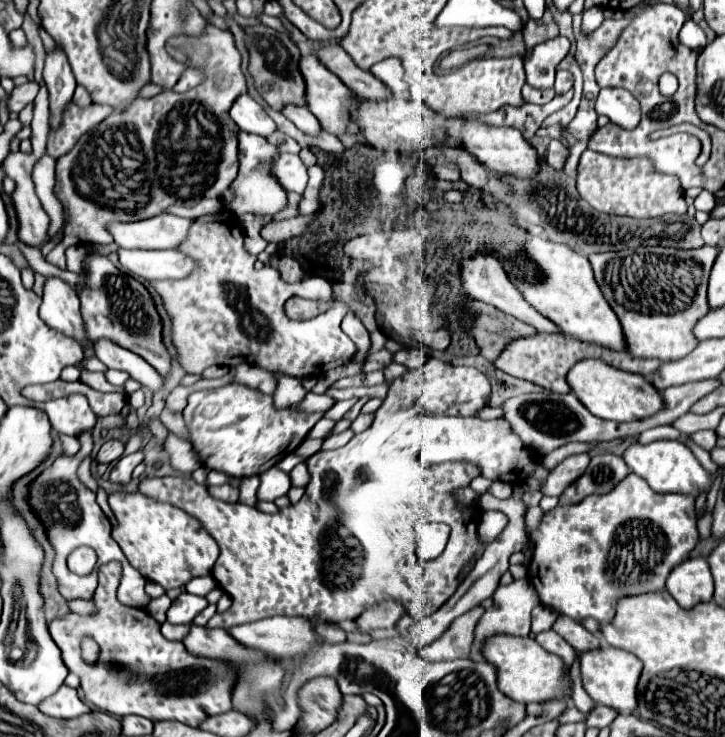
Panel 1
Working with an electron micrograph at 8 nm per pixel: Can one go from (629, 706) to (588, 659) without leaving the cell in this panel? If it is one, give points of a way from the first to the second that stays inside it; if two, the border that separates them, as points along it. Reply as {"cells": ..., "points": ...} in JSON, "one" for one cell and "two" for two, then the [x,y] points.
{"cells":"one","points":[[599,677]]}

